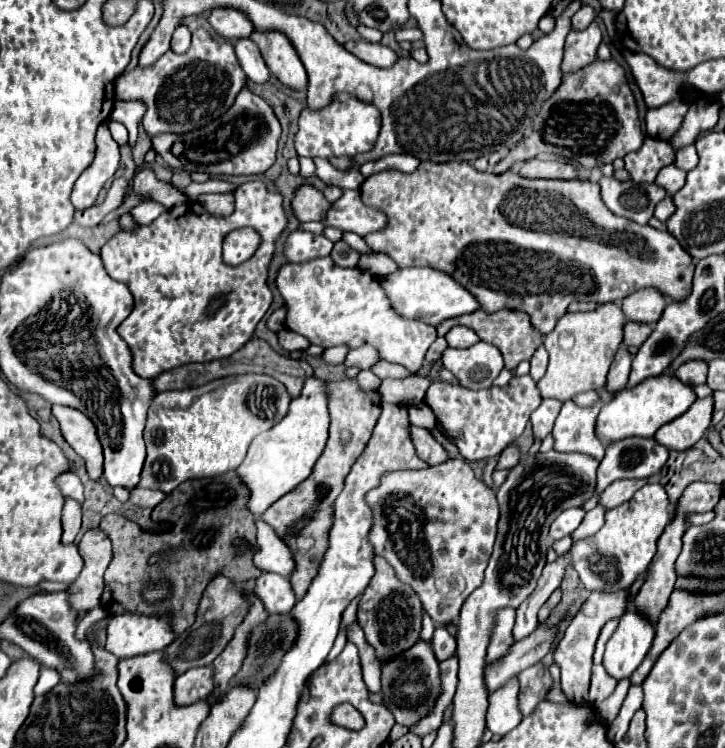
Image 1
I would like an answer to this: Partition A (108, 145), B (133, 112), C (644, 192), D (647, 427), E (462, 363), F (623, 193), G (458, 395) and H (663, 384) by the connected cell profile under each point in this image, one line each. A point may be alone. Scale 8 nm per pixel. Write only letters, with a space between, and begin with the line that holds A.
A
B
C F
D H
E
G

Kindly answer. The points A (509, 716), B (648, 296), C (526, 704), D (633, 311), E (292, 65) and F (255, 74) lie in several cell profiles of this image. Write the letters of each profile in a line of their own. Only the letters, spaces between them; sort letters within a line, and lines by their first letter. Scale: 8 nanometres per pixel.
A
B D
C
E
F

